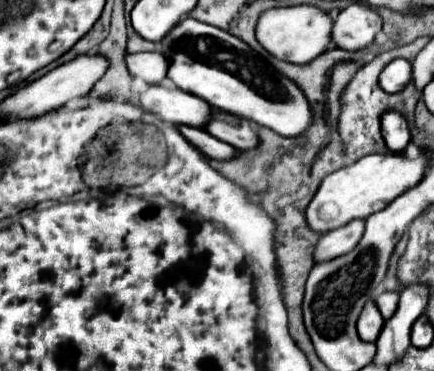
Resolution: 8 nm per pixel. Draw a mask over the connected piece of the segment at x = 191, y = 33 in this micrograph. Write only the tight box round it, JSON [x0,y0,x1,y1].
[160,17,312,137]

